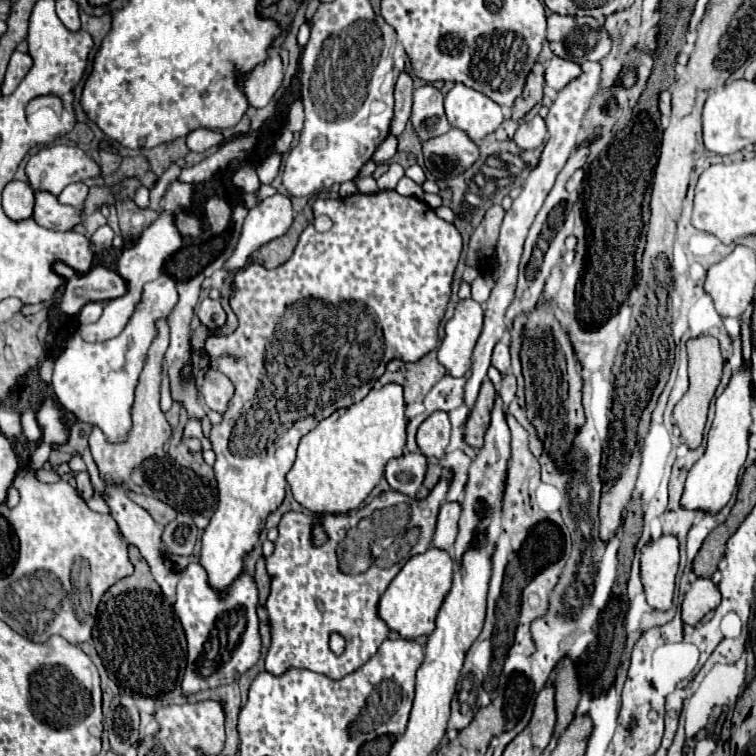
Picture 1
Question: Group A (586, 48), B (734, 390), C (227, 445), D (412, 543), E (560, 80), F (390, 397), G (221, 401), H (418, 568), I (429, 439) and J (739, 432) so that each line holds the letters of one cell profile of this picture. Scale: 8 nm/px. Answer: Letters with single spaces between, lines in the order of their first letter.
A
B J
C
D
E
F
G
H
I

